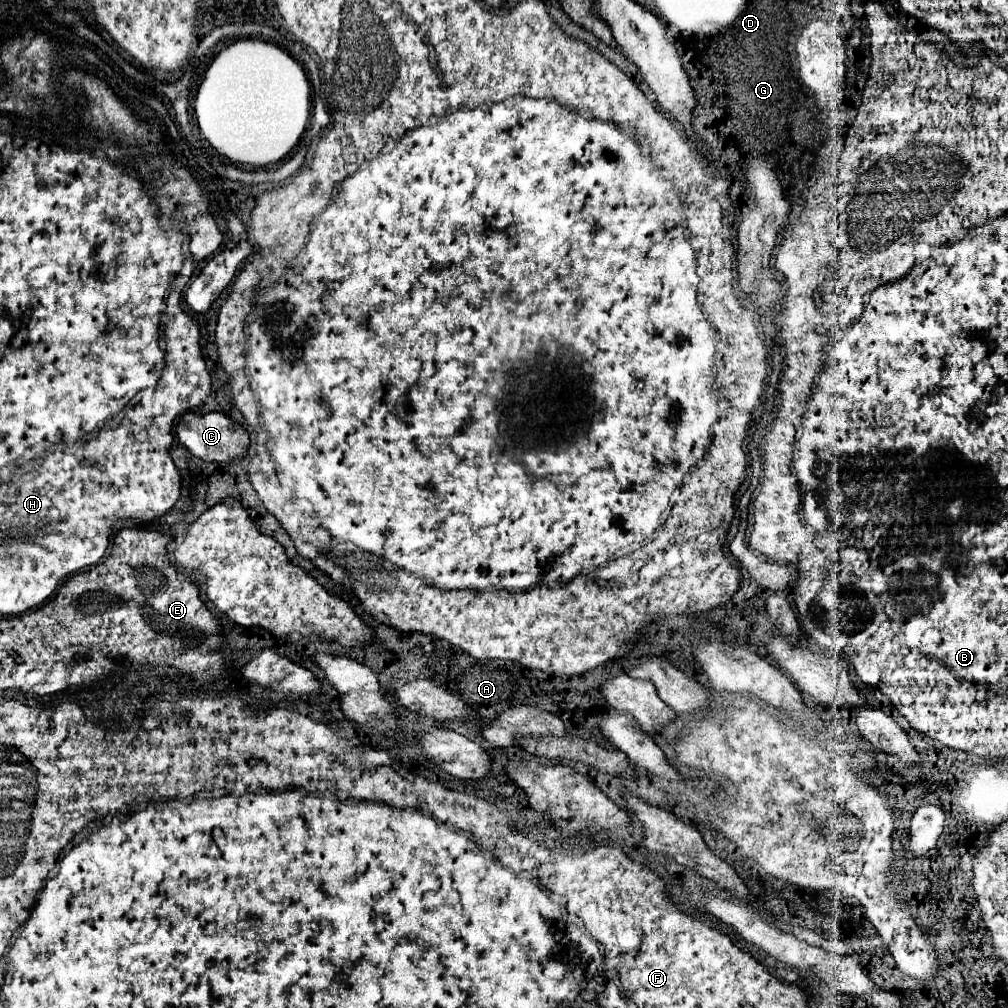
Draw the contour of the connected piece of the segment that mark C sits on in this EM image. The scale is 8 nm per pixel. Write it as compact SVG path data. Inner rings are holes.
M187 411L181 421L175 427L177 439L181 441L181 445L185 445L195 457L203 459L203 461L231 461L231 459L239 459L247 453L249 447L249 435L247 431L237 425L229 415L225 413L195 413L195 411Z

